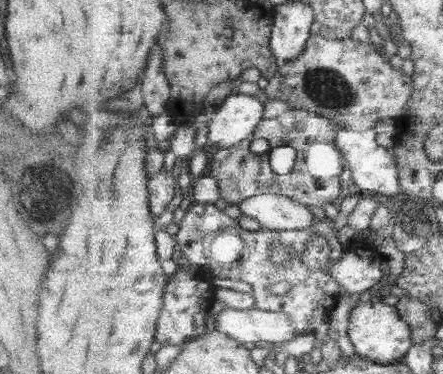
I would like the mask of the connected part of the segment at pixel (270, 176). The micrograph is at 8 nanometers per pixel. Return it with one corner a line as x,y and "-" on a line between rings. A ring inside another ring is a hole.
269,100
265,104
265,114
256,133
250,139
244,140
241,144
230,149
219,150
212,158
211,175
217,178
221,188
221,198
228,202
230,206
240,206
246,199
261,194
286,195
302,205
314,205
322,208
326,202
337,205
336,198
340,196
340,174
344,170
345,158
336,145
336,134
339,132
338,124
328,120
327,117
319,116
316,112
310,112
307,109
292,109
290,105
282,100
-
265,139
269,143
270,150
280,146
292,146
296,148
297,161
294,170
290,175
279,175
273,171
271,165
270,150
264,154
254,154
249,150
253,140

